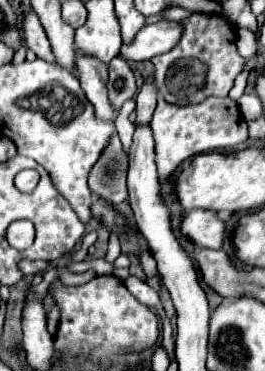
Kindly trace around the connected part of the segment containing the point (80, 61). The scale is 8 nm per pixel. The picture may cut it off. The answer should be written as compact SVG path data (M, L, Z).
M78 55L76 57L76 71L78 71L80 85L86 93L86 97L90 99L98 119L116 121L118 113L114 111L114 107L108 99L108 89L106 89L106 81L108 81L106 65L94 57Z

